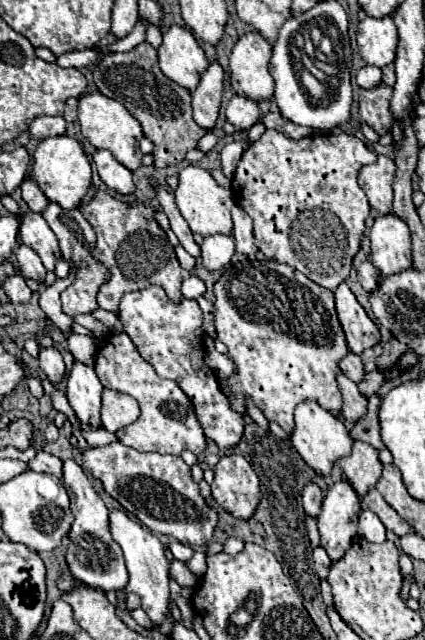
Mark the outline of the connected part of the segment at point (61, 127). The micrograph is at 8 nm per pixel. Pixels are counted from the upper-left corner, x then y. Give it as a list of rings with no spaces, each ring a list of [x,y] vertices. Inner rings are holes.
[[[36,117],[30,123],[30,139],[46,139],[54,135],[66,135],[66,121],[64,117]]]

